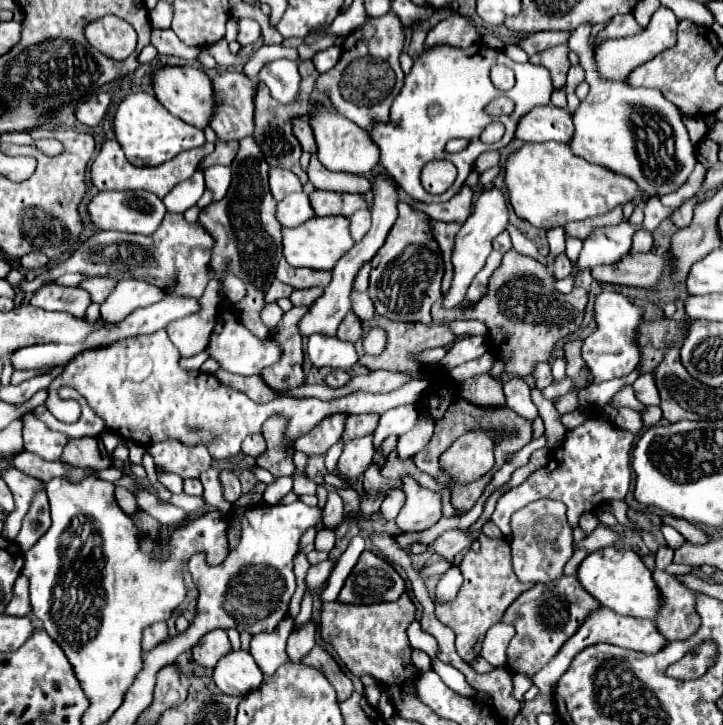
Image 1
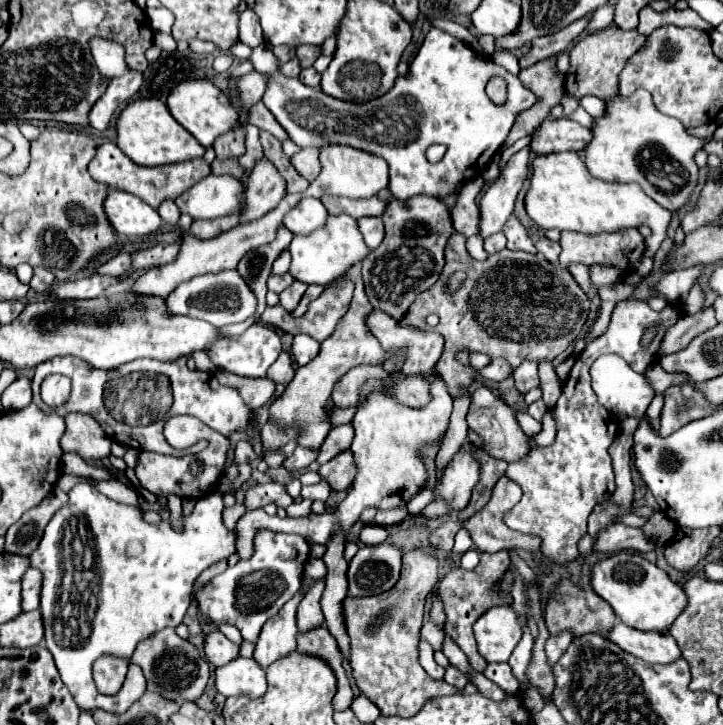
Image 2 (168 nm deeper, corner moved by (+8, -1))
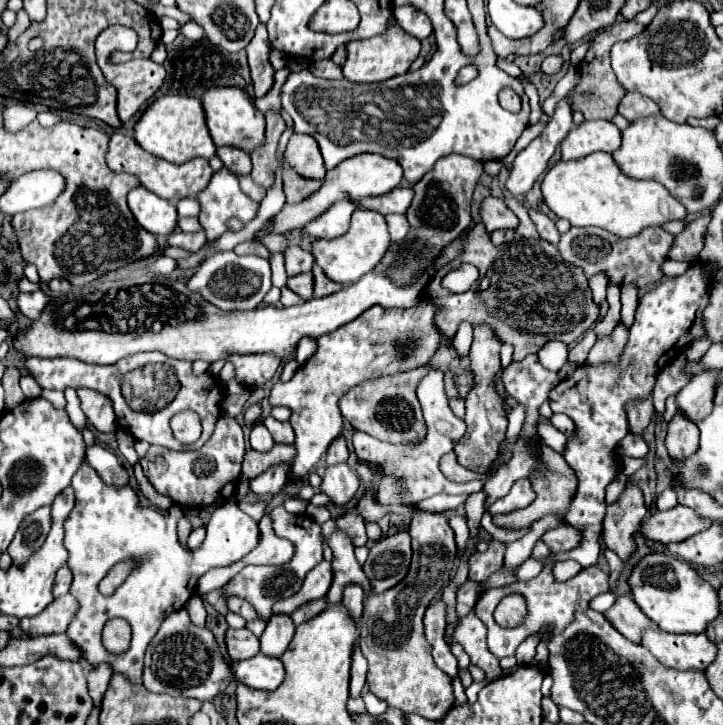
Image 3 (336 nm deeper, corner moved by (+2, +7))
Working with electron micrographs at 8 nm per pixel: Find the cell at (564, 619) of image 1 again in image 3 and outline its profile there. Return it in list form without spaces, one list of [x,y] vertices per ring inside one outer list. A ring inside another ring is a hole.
[[[620,596],[616,600],[616,604],[604,614],[614,624],[614,628],[620,630],[634,644],[640,644],[642,634],[648,628],[658,630],[658,626],[654,626],[654,622],[650,622],[650,618],[646,618],[646,614],[642,614],[640,606],[630,596]]]

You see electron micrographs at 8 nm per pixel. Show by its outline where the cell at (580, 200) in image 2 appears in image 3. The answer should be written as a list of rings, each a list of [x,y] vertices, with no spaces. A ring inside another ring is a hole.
[[[594,152],[582,160],[556,162],[542,180],[542,194],[548,208],[572,226],[600,226],[620,238],[632,238],[644,228],[686,218],[686,208],[660,182],[634,180],[622,174],[612,154],[606,152]]]

